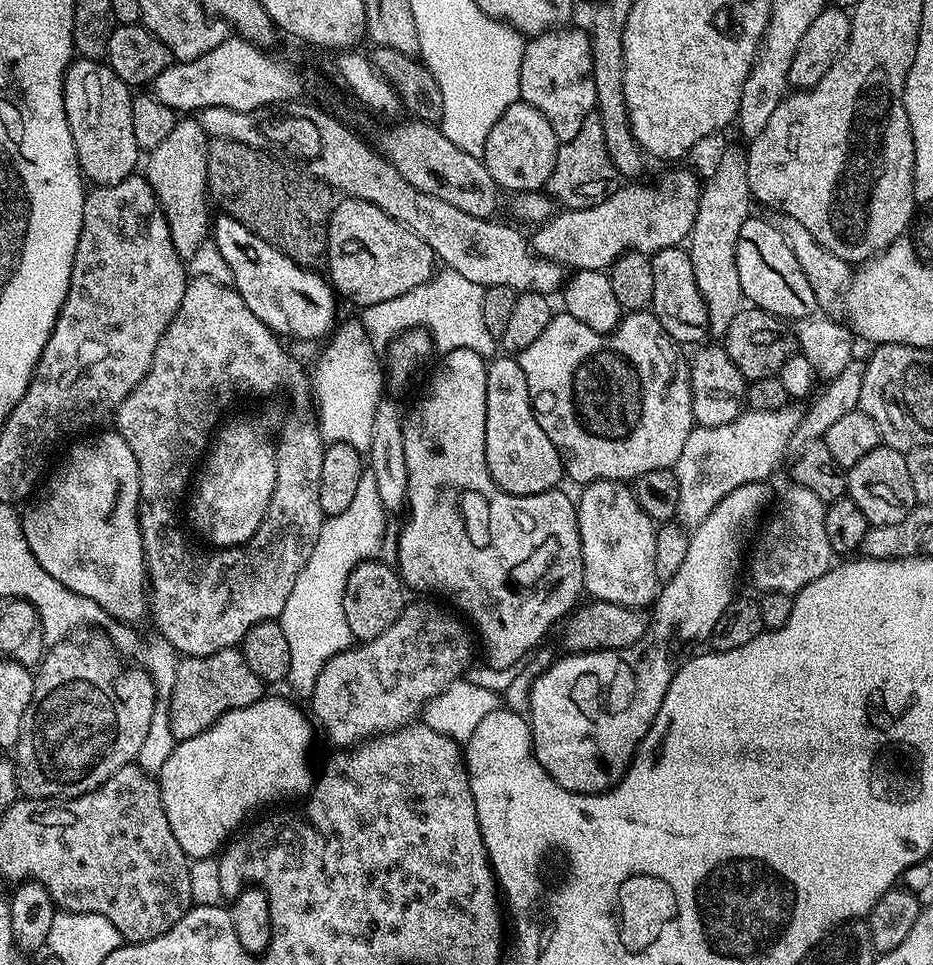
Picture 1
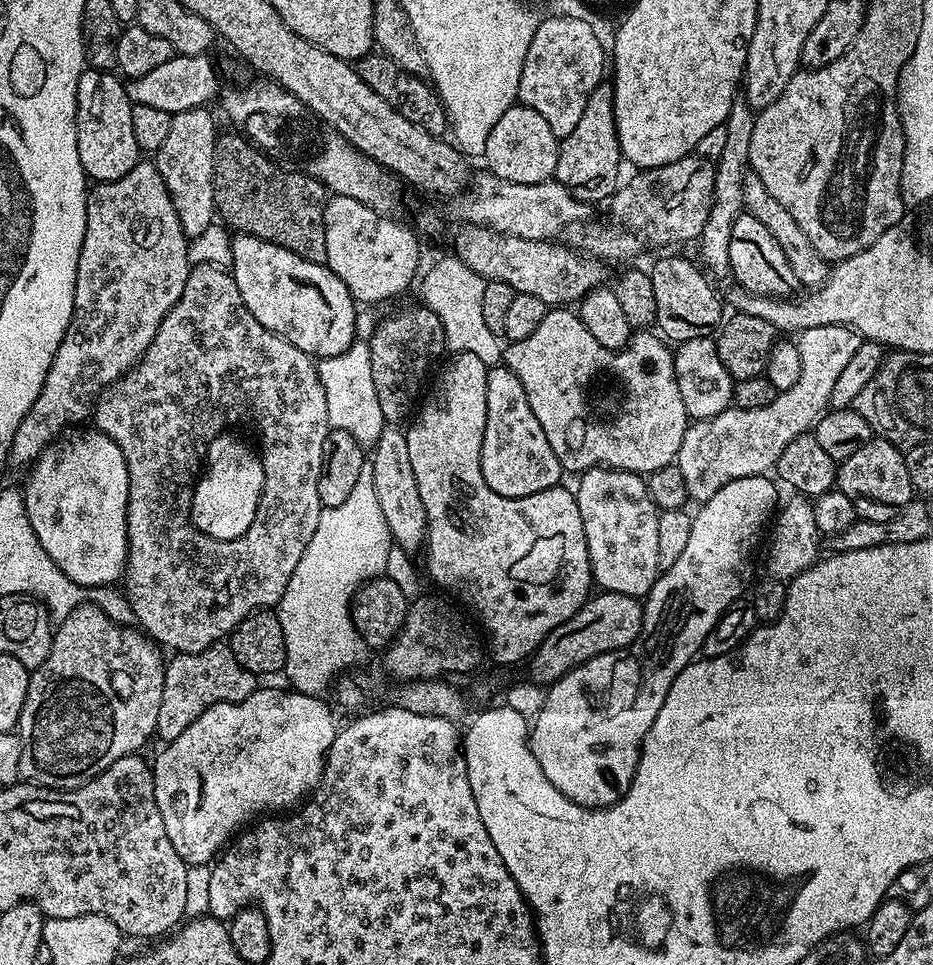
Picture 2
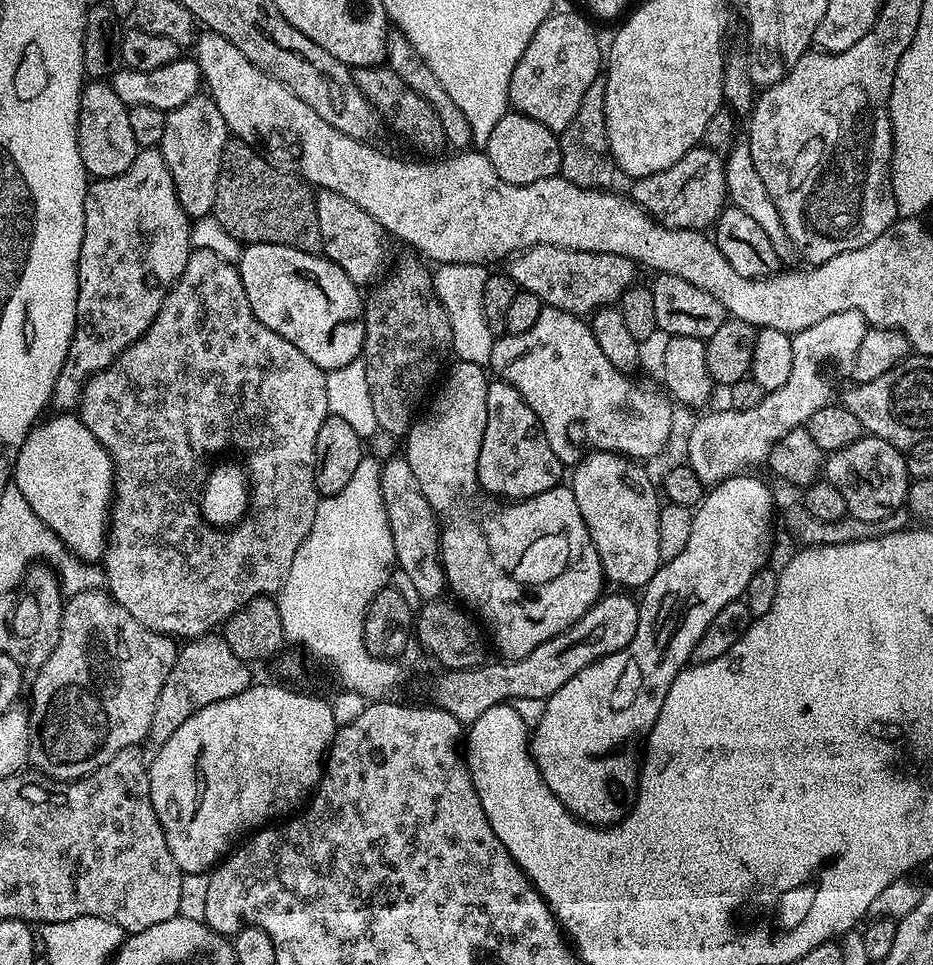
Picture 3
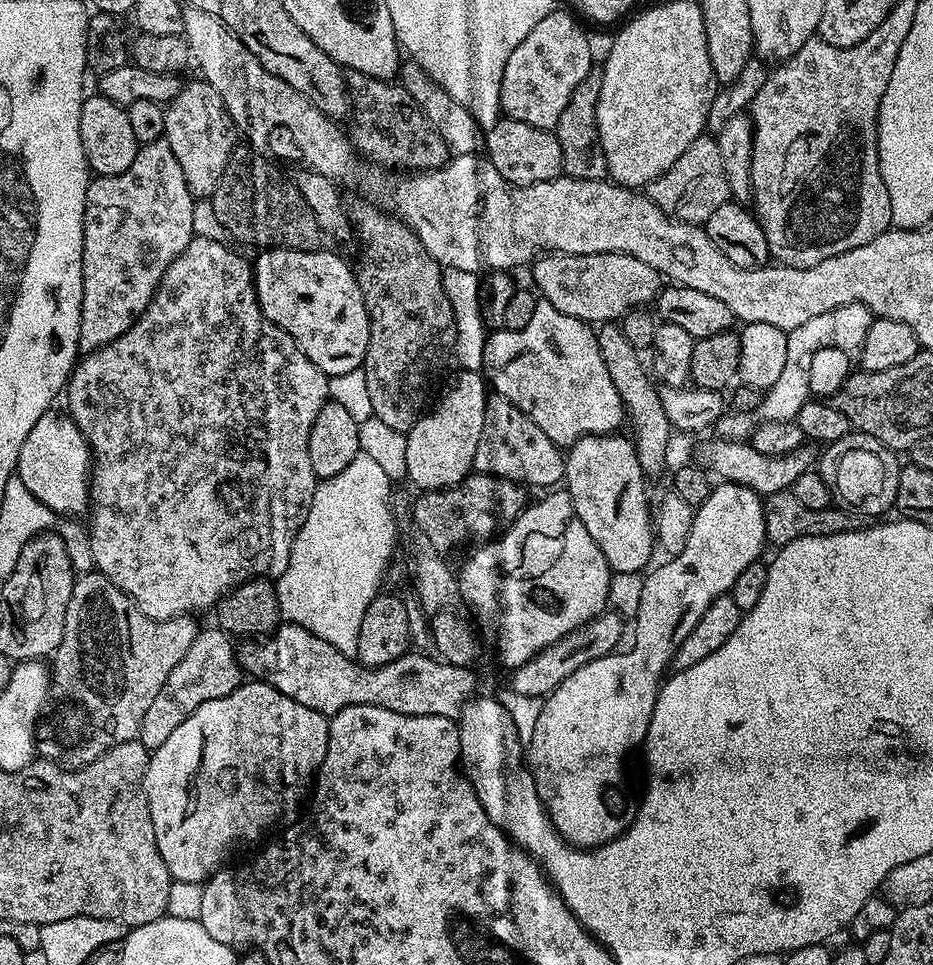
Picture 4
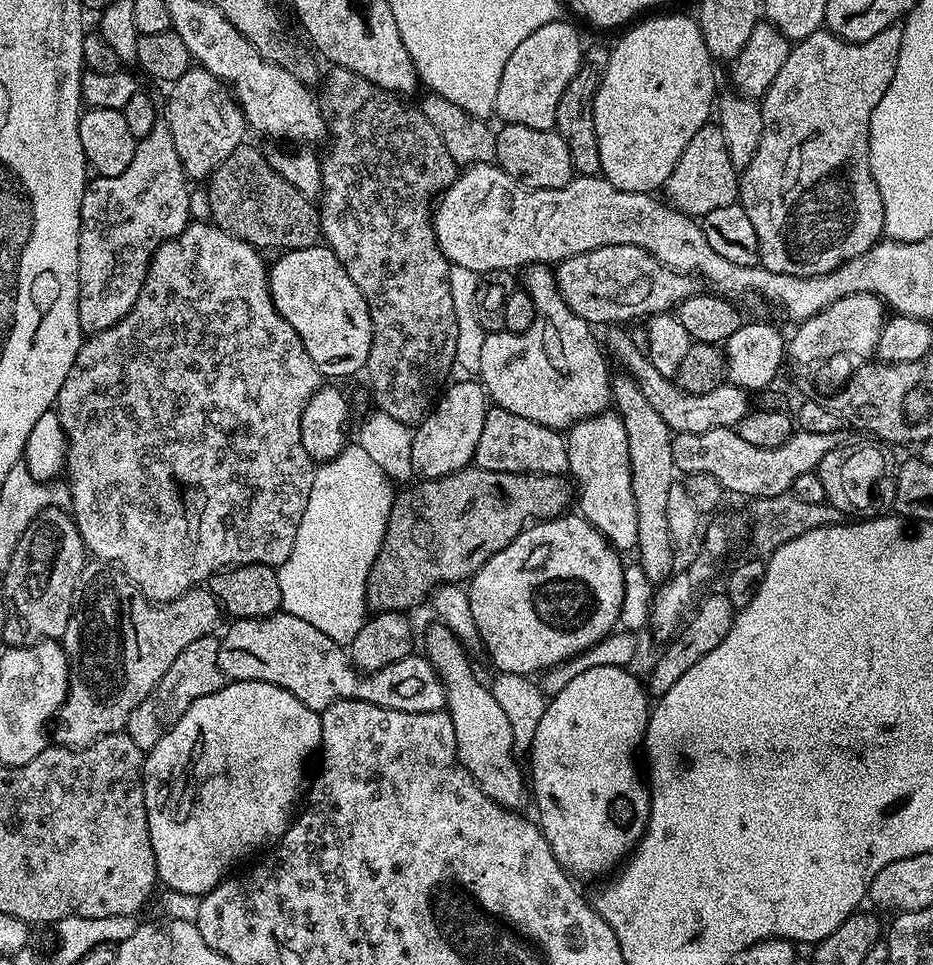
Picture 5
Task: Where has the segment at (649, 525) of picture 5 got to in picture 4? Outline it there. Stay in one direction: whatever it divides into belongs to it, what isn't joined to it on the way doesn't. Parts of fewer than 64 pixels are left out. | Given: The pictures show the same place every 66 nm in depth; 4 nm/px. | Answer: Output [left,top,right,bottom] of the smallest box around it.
[595,322,674,478]

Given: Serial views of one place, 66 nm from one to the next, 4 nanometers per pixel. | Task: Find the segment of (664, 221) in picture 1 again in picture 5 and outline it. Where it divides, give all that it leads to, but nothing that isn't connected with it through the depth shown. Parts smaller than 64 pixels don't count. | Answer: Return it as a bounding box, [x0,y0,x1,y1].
[662,122,739,218]

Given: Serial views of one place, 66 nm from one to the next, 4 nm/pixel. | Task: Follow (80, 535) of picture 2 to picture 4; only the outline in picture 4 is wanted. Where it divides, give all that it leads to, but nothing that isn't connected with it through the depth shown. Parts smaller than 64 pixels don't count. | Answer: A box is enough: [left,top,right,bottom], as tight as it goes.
[15,410,91,517]

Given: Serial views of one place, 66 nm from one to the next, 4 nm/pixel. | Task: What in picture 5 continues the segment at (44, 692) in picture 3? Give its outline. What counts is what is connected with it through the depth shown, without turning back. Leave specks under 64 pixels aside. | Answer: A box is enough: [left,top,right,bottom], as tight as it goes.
[54,562,222,748]

